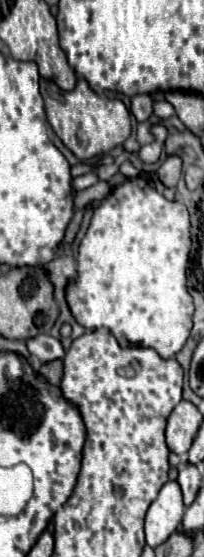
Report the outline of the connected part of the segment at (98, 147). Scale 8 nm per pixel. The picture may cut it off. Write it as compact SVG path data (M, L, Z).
M83 78L69 92L63 92L51 80L41 80L41 96L45 100L47 122L79 160L91 160L99 154L105 154L115 146L121 146L131 134L131 114L127 106L121 100L111 100L95 94Z

